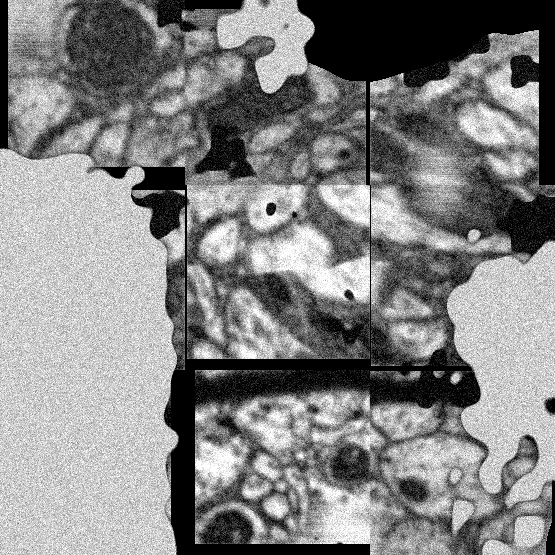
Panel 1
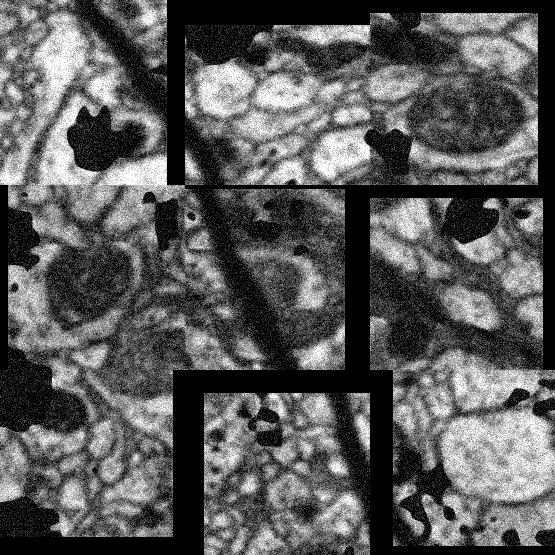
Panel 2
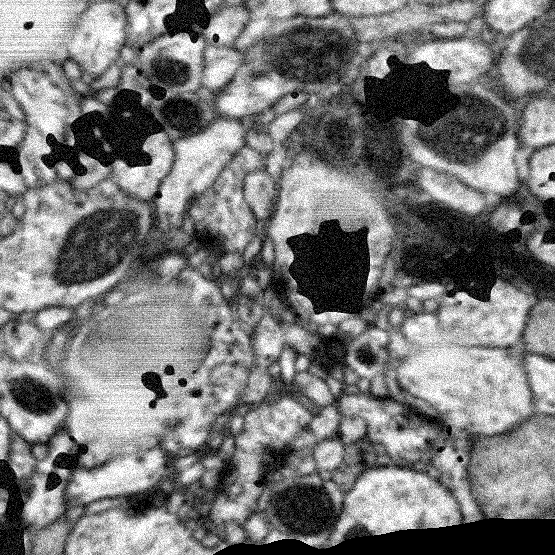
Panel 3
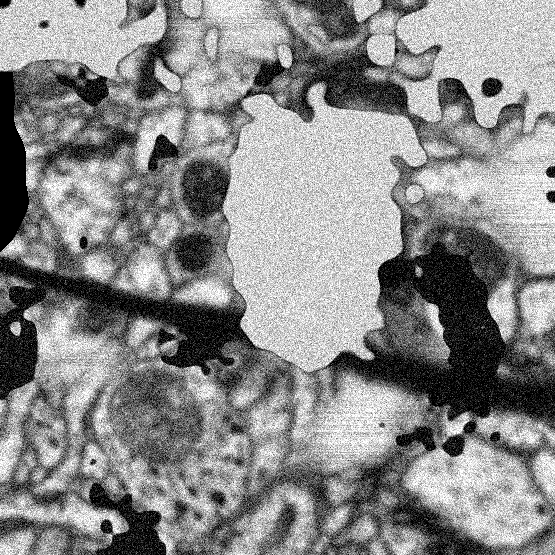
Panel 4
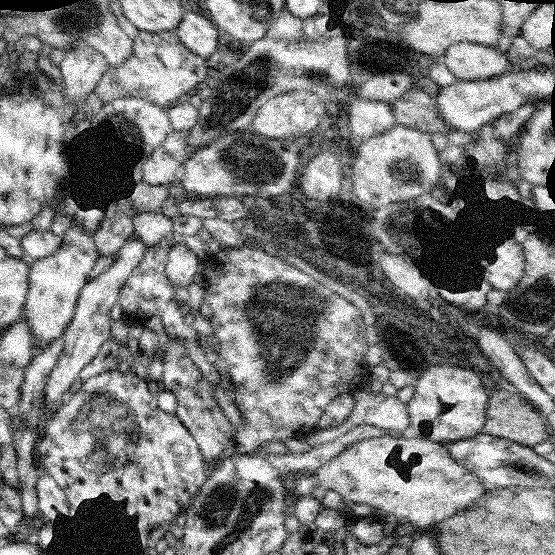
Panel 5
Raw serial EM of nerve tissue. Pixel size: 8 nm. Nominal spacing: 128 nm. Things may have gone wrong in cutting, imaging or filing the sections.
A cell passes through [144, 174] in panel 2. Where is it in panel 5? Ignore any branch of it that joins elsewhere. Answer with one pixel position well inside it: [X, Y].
[93, 325]

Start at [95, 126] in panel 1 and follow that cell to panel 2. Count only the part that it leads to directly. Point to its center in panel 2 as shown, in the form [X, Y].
[68, 160]

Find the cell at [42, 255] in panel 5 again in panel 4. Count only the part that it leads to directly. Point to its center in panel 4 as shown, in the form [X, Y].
[99, 267]

